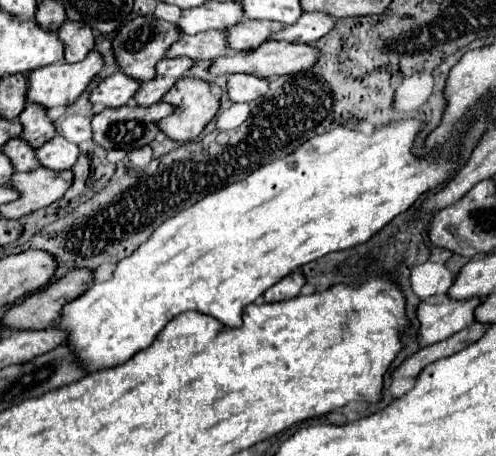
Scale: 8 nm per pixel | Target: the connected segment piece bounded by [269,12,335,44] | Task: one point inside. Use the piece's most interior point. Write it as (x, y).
(309, 28)

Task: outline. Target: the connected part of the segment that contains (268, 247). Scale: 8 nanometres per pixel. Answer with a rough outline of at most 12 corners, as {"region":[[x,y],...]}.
{"region":[[337,126],[165,220],[63,308],[83,368],[237,328],[457,158]]}

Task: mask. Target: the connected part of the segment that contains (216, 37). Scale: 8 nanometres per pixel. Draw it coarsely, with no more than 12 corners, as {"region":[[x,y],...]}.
{"region":[[223,32],[181,36],[165,58],[215,60],[229,54]]}

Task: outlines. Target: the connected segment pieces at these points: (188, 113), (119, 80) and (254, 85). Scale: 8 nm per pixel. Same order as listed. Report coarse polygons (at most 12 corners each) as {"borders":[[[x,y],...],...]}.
{"borders":[[[177,80],[161,100],[175,106],[159,130],[195,140],[219,110],[209,84]],[[115,72],[91,90],[95,106],[129,104],[139,84]],[[231,74],[231,102],[251,102],[267,92],[267,80],[251,74]]]}

